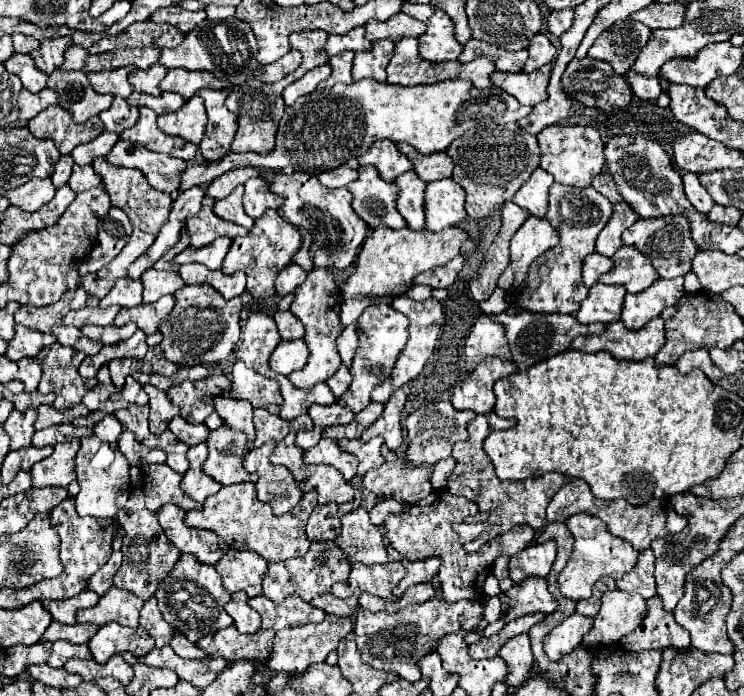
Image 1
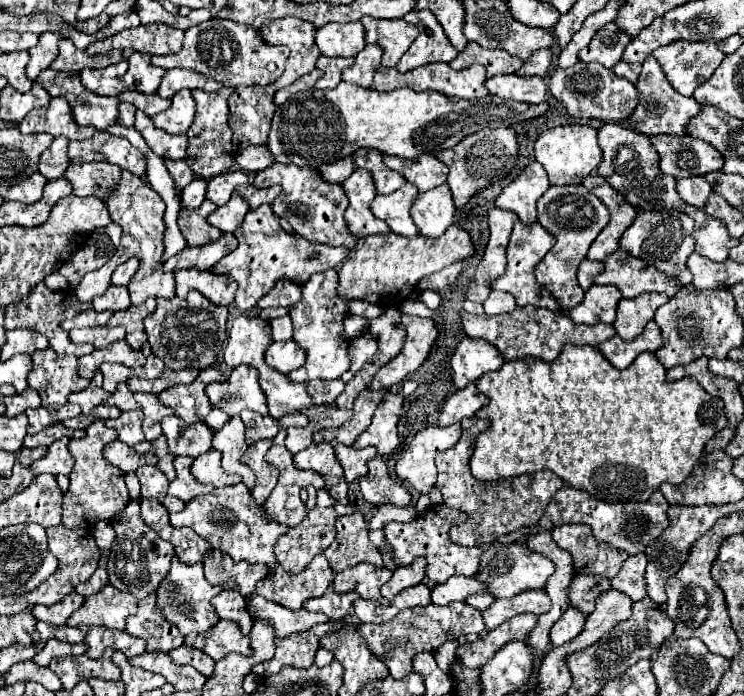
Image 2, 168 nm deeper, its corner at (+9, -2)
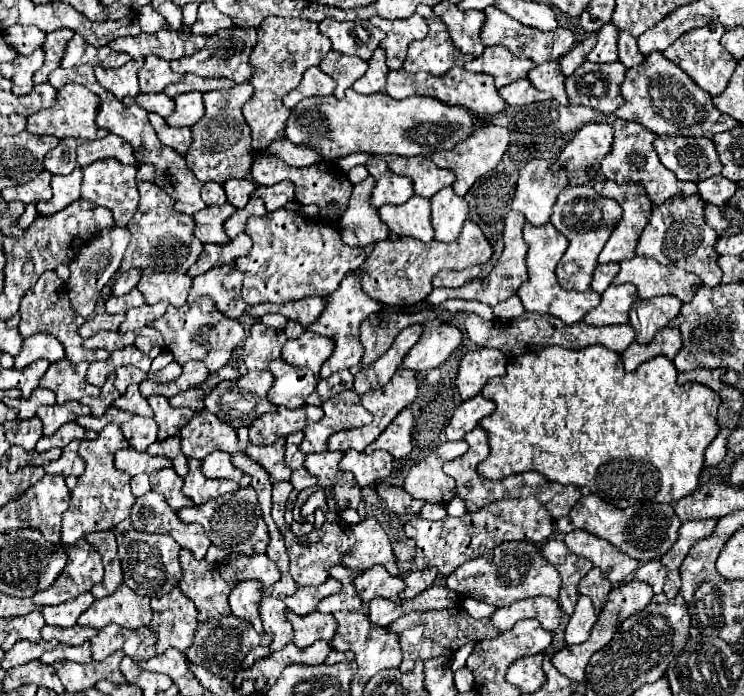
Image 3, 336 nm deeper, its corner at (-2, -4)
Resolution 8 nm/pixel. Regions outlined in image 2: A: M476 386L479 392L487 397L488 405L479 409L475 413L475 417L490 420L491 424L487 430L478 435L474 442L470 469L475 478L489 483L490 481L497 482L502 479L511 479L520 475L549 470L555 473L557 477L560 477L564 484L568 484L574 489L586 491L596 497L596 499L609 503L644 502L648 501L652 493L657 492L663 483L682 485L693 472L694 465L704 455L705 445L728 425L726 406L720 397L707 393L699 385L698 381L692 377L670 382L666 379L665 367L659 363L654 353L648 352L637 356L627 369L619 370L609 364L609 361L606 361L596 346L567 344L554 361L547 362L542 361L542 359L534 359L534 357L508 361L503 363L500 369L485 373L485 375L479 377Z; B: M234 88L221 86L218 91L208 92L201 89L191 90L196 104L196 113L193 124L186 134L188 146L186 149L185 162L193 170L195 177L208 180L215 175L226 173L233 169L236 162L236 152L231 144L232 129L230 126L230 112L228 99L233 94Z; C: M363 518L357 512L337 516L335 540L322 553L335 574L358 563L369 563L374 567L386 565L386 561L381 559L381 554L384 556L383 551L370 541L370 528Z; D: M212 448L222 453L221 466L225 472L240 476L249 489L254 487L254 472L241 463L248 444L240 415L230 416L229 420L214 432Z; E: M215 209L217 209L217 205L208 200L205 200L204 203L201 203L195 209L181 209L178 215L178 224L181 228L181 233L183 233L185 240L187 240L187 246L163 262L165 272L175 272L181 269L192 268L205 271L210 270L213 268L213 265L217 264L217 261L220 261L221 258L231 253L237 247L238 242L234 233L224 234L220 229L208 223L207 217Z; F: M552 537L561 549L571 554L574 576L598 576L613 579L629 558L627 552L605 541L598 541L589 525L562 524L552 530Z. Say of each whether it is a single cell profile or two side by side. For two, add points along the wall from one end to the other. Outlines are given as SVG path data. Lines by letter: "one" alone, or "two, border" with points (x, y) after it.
A: one
B: one
C: one
D: one
E: two, border (224, 234), (206, 244), (187, 246)
F: one

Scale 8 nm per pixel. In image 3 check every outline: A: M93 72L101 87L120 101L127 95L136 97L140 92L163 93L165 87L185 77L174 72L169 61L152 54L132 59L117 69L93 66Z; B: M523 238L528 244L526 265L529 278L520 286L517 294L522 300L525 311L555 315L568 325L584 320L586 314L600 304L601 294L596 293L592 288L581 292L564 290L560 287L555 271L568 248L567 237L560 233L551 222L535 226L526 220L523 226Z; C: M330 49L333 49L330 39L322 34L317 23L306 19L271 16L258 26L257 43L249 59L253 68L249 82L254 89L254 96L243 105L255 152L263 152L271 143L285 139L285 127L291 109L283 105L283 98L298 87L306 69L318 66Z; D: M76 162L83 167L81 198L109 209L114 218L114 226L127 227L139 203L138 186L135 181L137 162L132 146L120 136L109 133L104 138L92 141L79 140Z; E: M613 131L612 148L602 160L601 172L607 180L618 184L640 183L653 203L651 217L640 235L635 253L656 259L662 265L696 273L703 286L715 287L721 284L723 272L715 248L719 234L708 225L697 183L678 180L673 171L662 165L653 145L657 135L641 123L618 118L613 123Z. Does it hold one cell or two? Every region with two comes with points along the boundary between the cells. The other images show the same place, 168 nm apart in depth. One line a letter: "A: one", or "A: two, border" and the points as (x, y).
A: two, border (145, 58), (137, 70), (138, 86), (141, 91)
B: one
C: one
D: two, border (136, 166), (109, 157), (95, 160), (83, 168)
E: two, border (698, 194), (676, 194), (653, 206)

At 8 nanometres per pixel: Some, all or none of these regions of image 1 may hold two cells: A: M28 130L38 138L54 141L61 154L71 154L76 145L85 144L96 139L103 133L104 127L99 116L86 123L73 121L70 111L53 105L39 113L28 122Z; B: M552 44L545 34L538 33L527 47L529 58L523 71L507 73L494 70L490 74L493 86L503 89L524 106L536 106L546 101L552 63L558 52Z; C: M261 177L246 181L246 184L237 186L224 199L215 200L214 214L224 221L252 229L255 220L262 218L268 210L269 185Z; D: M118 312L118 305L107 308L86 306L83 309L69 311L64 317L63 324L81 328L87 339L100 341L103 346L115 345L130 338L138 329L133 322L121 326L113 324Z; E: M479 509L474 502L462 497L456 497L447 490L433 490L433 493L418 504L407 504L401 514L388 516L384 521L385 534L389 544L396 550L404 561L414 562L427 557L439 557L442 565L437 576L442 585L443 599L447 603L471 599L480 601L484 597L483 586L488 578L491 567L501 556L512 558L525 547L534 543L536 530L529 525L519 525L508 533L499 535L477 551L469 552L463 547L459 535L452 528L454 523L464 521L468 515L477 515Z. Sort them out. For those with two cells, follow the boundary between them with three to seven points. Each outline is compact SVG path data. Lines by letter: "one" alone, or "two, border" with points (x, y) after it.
A: one
B: two, border (551, 63), (539, 66), (528, 73), (522, 71)
C: two, border (244, 186), (242, 207), (247, 214), (255, 219)
D: two, border (112, 324), (99, 325), (90, 323), (80, 327)
E: one

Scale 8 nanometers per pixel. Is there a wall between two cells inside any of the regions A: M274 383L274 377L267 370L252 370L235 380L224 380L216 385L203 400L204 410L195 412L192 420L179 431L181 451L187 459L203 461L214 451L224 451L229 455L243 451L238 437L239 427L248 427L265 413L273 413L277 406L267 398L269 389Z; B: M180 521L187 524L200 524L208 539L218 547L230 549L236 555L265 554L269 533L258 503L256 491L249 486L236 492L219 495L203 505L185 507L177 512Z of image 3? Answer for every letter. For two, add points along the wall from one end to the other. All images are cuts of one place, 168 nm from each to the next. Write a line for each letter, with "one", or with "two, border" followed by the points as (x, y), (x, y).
A: two, border (204, 410), (212, 412), (222, 422), (236, 430)
B: one

